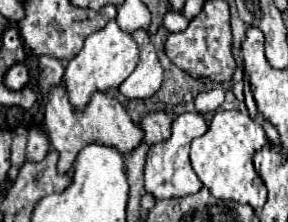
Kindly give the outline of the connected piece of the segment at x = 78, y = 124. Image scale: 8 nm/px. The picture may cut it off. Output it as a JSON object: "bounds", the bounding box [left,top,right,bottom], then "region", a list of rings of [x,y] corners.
{"bounds":[43,85,143,173],"region":[[[53,85],[49,87],[49,95],[45,99],[45,119],[43,119],[43,127],[49,133],[51,139],[51,147],[59,153],[59,171],[67,173],[79,153],[81,147],[85,147],[91,141],[103,143],[103,145],[111,145],[115,149],[119,149],[121,153],[129,153],[133,151],[141,139],[143,139],[143,131],[141,127],[137,127],[129,113],[125,111],[125,107],[111,95],[103,93],[103,91],[95,91],[91,101],[85,105],[85,109],[75,111],[73,105],[69,103],[65,85]]]}

